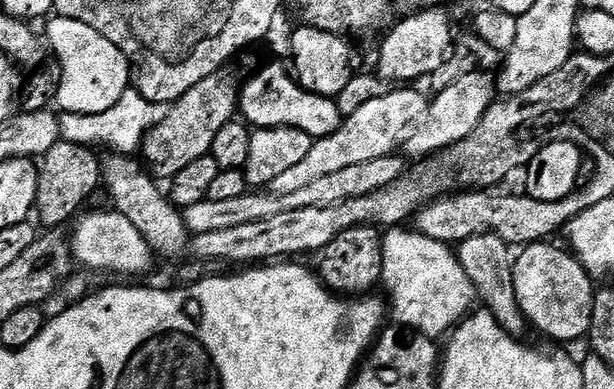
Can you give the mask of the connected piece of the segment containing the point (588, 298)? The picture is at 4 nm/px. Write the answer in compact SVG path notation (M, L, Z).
M537 243L519 250L512 266L514 275L514 291L520 304L520 310L524 312L529 322L536 324L540 333L553 337L556 341L576 341L587 338L591 321L591 308L594 307L596 293L594 292L593 278L588 276L583 265L567 248L559 249L556 243Z

